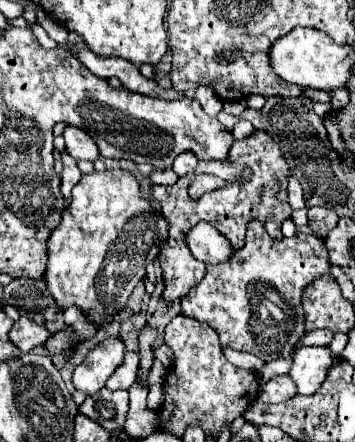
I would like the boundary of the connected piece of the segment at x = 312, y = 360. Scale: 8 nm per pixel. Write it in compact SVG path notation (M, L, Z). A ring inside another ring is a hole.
M301 347L293 353L293 367L289 375L297 383L299 395L313 395L325 381L335 355L329 347Z

